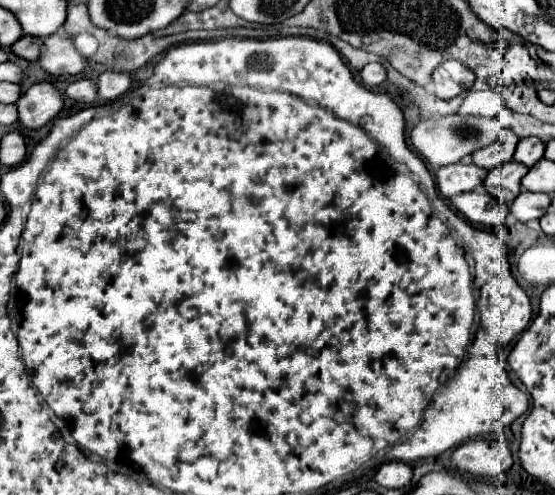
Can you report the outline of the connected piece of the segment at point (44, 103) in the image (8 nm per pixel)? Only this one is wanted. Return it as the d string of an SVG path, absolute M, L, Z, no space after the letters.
M36 83L18 99L16 105L20 123L28 129L40 129L62 111L64 99L54 85Z

